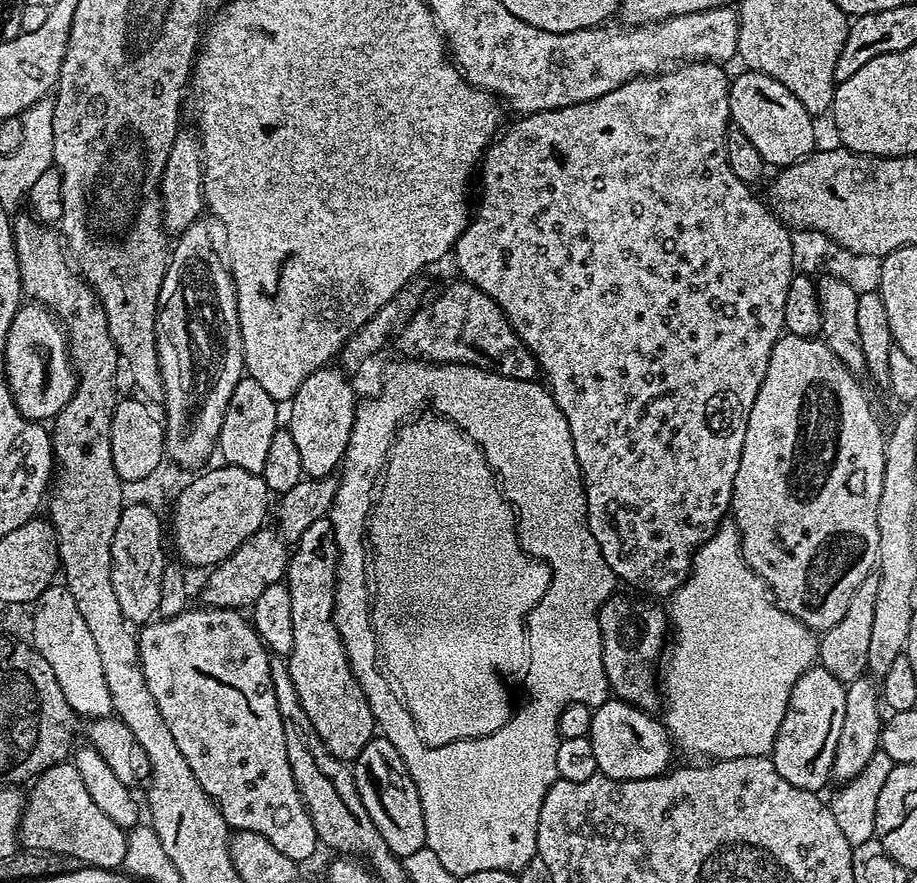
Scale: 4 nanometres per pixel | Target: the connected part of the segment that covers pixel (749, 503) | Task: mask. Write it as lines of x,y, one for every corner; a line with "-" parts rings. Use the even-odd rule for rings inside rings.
785,334
772,348
770,362
766,366
766,378
762,378
762,386
758,390
758,398
754,398
754,406
750,410
750,422
746,422
746,442
742,442
742,458
738,462
738,474
734,474
732,483
731,515
734,517
736,529
740,531
740,549
748,565
766,581
772,589
777,604
798,622
817,634
823,634
827,628
842,622
842,614
846,614
846,605
858,586
862,586
862,578
866,578
877,567
880,559
878,550
878,498
882,494
882,478
884,477
884,442
885,429
880,429
876,416
872,413
872,404
859,384
857,373
851,372
830,350
823,339
807,336

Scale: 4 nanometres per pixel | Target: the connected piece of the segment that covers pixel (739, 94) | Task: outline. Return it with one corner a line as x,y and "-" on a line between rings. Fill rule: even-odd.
744,70
741,73
728,86
728,115
731,123
754,142
754,150
758,150
765,165
787,166
812,155
816,151
811,125
813,117
806,106
802,106
782,82
761,72

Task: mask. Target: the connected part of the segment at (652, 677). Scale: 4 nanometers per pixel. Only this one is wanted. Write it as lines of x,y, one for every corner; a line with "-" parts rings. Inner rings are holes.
615,594
601,606
599,617
602,666
606,670
611,695
617,700
635,704
637,708
655,709
656,692
658,696
658,668
655,664
661,663
670,636
667,611
663,607
655,608
652,604

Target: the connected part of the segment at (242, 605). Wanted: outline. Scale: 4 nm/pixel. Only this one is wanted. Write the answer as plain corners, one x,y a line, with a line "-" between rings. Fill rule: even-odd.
265,526
255,532
234,554
227,556
220,564
215,565
207,573
208,581
204,584
203,603
210,608
235,608
237,610
247,609
266,590
266,586
274,586
281,583
288,575
288,558
290,555
289,545
280,537
280,533
271,527

